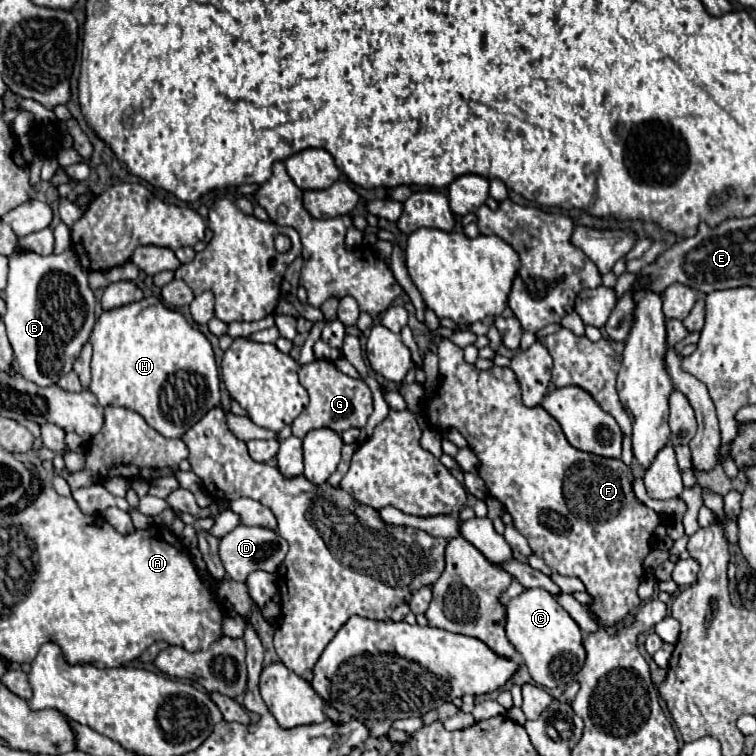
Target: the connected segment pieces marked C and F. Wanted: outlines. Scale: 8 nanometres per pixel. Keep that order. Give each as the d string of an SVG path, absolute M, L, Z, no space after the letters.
M531 588L525 590L521 596L509 600L507 638L523 656L531 678L545 688L571 684L585 664L587 654L583 648L583 634L579 624L567 614L557 598L551 598L551 594L547 594L547 590Z
M449 338L439 340L437 356L441 382L425 410L429 424L433 422L439 430L455 428L465 436L469 448L479 458L477 472L489 494L511 514L513 526L527 538L533 554L543 558L553 572L561 576L577 576L595 598L591 604L595 618L603 626L617 626L631 608L641 604L637 586L645 574L643 558L651 552L655 526L661 524L659 514L635 500L631 490L631 468L621 460L601 458L573 448L559 422L543 406L527 408L523 404L519 382L511 368L493 366L491 370L477 370L475 364L463 360L463 348Z

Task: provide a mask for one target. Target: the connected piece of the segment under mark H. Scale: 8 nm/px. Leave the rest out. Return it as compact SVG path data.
M153 296L103 312L95 322L89 342L93 346L93 380L89 390L99 398L99 404L119 406L141 414L145 422L165 438L181 438L211 408L219 406L219 372L211 342L197 328L189 326L179 312L169 310Z

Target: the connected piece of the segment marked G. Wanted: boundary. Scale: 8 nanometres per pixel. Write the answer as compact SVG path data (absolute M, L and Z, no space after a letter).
M313 360L311 364L305 364L299 368L299 380L309 392L309 406L293 420L293 436L303 438L307 432L317 428L331 428L337 434L349 430L349 428L363 428L367 424L367 418L373 412L373 394L369 386L359 378L349 378L347 374L339 372L329 360Z

